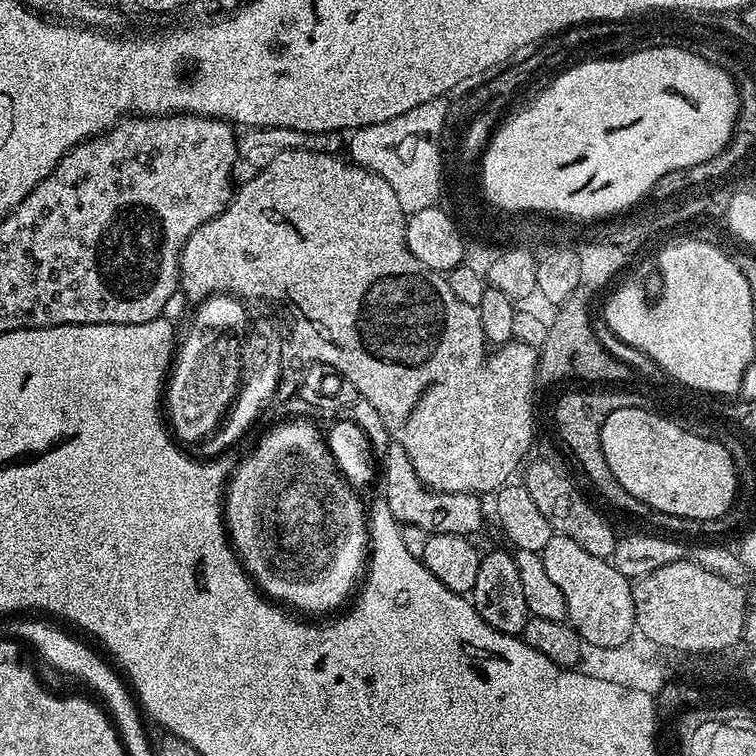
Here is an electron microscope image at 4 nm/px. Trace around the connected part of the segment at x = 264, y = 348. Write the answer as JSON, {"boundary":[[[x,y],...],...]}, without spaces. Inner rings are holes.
{"boundary":[[[256,319],[251,323],[248,335],[244,340],[245,352],[242,358],[241,385],[229,409],[222,427],[204,440],[199,448],[199,455],[203,459],[215,459],[225,455],[238,438],[251,426],[262,408],[277,395],[279,383],[282,379],[282,358],[284,344],[277,328],[268,320]]]}

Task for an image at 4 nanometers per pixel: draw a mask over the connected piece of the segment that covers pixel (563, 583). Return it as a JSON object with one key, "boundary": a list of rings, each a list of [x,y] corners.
{"boundary":[[[553,534],[540,551],[546,574],[562,590],[568,611],[567,623],[580,635],[585,644],[594,646],[622,646],[637,631],[634,610],[634,584],[621,574],[605,557],[582,550],[574,538]]]}

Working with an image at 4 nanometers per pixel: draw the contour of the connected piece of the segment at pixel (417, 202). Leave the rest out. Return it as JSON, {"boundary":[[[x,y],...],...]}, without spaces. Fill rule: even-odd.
{"boundary":[[[428,104],[428,107],[417,108],[414,112],[409,112],[408,116],[400,117],[398,120],[393,120],[391,124],[384,124],[380,127],[368,128],[367,131],[360,132],[356,136],[356,140],[351,137],[347,137],[346,148],[348,149],[347,155],[350,157],[353,164],[361,164],[362,167],[368,168],[374,174],[378,174],[382,178],[386,178],[386,182],[390,182],[390,187],[394,189],[394,194],[398,194],[398,202],[404,207],[405,213],[411,214],[418,210],[426,210],[427,208],[433,207],[437,203],[438,195],[436,194],[439,188],[439,161],[437,159],[436,151],[436,139],[437,132],[440,131],[441,117],[444,113],[444,109],[440,107],[440,104]]]}

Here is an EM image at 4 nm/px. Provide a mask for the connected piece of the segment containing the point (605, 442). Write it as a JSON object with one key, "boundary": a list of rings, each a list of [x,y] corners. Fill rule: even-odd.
{"boundary":[[[642,408],[614,410],[614,414],[610,414],[610,418],[606,418],[606,422],[602,422],[602,454],[606,454],[606,466],[610,466],[610,474],[614,474],[614,478],[618,478],[620,485],[634,498],[642,501],[651,511],[653,508],[656,512],[665,512],[668,516],[681,516],[684,520],[705,520],[705,522],[711,522],[727,514],[732,505],[736,503],[738,497],[736,464],[727,450],[716,441],[710,441],[706,437],[699,437],[696,434],[680,429],[674,421],[660,416],[658,413],[647,412],[646,409]]]}

